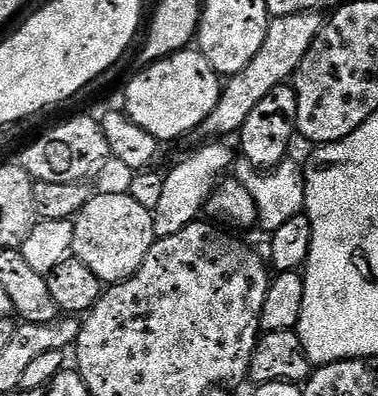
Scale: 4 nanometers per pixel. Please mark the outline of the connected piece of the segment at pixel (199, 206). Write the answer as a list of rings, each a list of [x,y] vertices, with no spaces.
[[[209,142],[204,145],[202,152],[194,154],[190,160],[174,166],[170,172],[164,173],[163,194],[159,206],[155,206],[153,213],[153,235],[160,238],[179,234],[187,225],[194,223],[207,205],[214,192],[217,191],[225,172],[233,164],[233,156],[225,142]]]

